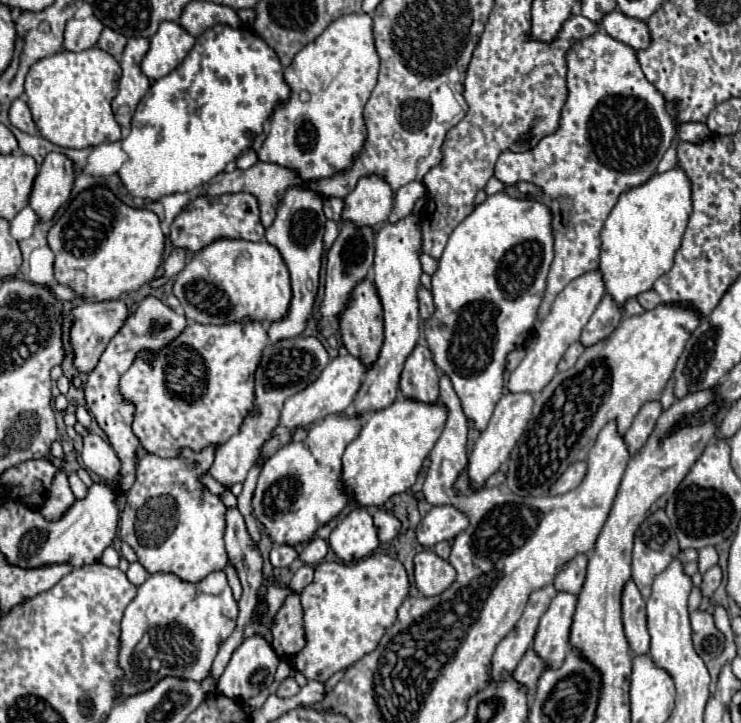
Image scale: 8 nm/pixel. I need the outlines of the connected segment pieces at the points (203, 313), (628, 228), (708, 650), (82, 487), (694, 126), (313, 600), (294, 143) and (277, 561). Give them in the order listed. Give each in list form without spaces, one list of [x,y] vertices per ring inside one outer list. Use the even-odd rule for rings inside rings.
[[[218,238],[192,254],[186,268],[176,274],[174,296],[180,300],[186,318],[200,324],[226,324],[246,318],[274,322],[286,316],[292,290],[288,268],[272,244]]]
[[[680,166],[668,172],[654,174],[640,186],[634,186],[618,198],[616,206],[606,218],[602,230],[600,270],[604,274],[606,292],[622,306],[628,298],[652,288],[658,276],[664,276],[680,248],[688,218],[692,214],[692,184]]]
[[[696,610],[690,614],[694,630],[694,648],[704,662],[710,662],[714,656],[720,656],[724,650],[724,634],[716,628],[714,618],[706,610]]]
[[[68,472],[68,480],[70,480],[70,488],[72,488],[74,496],[76,496],[76,498],[84,498],[86,492],[88,492],[88,488],[86,488],[86,484],[78,478],[78,474],[76,474],[76,472]]]
[[[686,122],[678,126],[678,136],[684,142],[702,142],[710,136],[710,130],[702,122]]]
[[[372,554],[361,560],[350,563],[322,562],[314,568],[314,580],[302,592],[302,608],[304,608],[304,626],[306,626],[306,648],[294,656],[292,666],[302,672],[308,680],[326,682],[338,670],[346,670],[354,662],[358,662],[364,654],[372,652],[384,632],[396,622],[396,610],[408,598],[410,582],[404,566],[386,556],[386,554]]]
[[[350,14],[334,20],[334,24],[302,48],[284,70],[284,80],[290,84],[292,96],[272,114],[272,130],[258,158],[294,168],[304,182],[330,178],[350,168],[354,154],[362,150],[366,140],[362,108],[376,86],[378,66],[372,18],[368,14]]]
[[[274,544],[272,552],[270,552],[272,566],[290,566],[296,558],[298,558],[296,548],[294,546],[286,546],[286,544],[282,544],[282,546]]]

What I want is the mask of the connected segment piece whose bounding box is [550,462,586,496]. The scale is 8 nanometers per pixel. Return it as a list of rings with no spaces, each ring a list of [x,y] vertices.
[[[578,462],[572,464],[552,486],[550,486],[550,496],[558,496],[558,494],[566,494],[570,490],[574,490],[580,482],[582,476],[586,474],[586,462]]]

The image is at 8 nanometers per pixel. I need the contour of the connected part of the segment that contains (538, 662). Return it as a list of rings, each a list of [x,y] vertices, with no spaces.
[[[528,648],[526,654],[522,656],[518,668],[514,670],[514,678],[522,684],[526,684],[530,688],[530,694],[536,692],[536,682],[538,682],[538,676],[542,674],[542,670],[546,668],[546,662],[532,650]]]

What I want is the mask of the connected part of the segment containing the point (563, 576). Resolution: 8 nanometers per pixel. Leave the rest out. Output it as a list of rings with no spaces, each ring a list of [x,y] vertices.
[[[576,554],[556,574],[554,588],[560,590],[560,592],[574,592],[574,594],[578,594],[582,584],[584,584],[584,578],[586,578],[586,564],[588,564],[588,556],[586,554]]]

